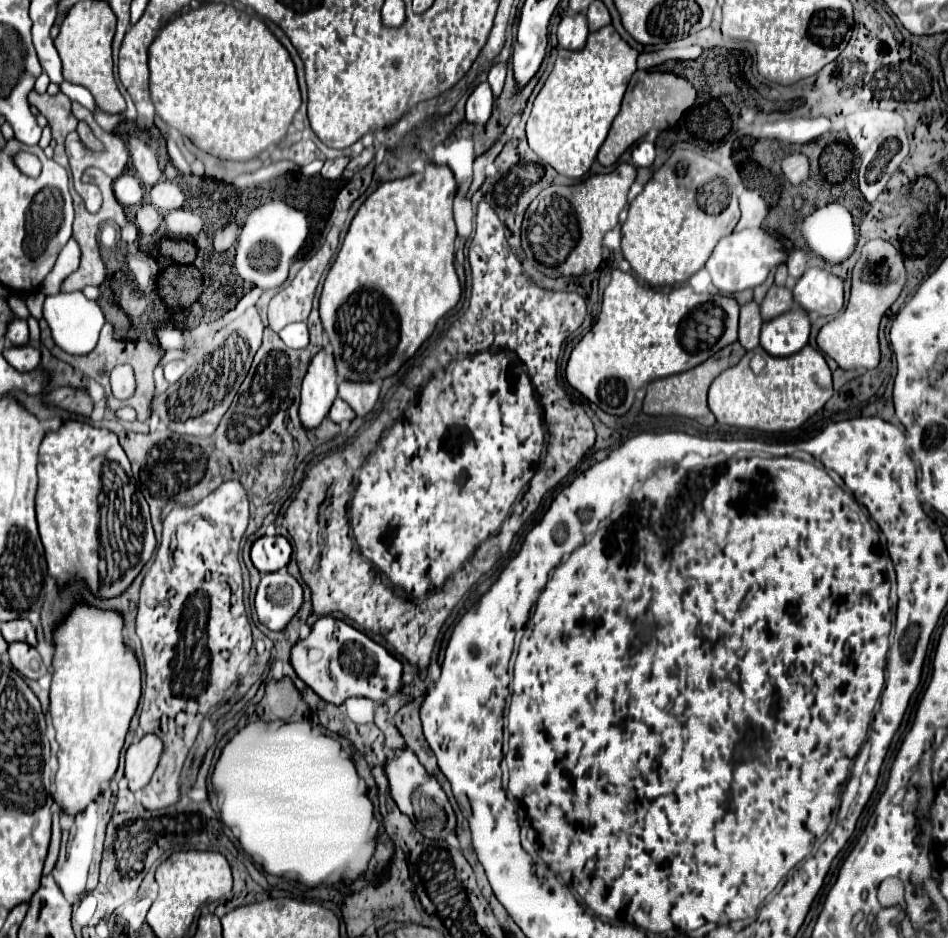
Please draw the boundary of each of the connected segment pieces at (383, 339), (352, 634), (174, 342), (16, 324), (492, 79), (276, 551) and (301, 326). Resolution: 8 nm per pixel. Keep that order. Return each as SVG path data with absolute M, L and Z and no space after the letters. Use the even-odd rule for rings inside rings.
M428 163L424 173L382 183L358 209L320 295L320 319L330 339L340 379L366 383L396 375L434 333L436 323L458 305L462 285L454 267L454 193L454 173L448 167Z
M322 617L312 625L312 633L308 639L302 639L292 649L292 667L298 677L312 687L324 701L332 705L342 705L348 697L366 697L378 703L388 703L390 697L398 697L402 693L402 663L390 655L382 645L374 643L370 637L350 627L344 621L336 621L334 617Z
M172 327L158 329L156 331L156 339L166 349L180 349L184 345L184 333L180 329L172 329Z
M14 319L14 321L8 325L6 337L8 337L14 345L18 345L18 347L26 345L26 343L30 341L30 333L28 333L26 321L24 321L24 319Z
M504 63L492 65L492 69L490 69L490 73L488 73L488 83L490 83L490 87L492 87L494 97L500 97L502 87L504 87L504 79L506 79L506 65L504 65Z
M260 537L252 545L252 563L260 573L274 573L286 567L292 559L292 545L286 537Z
M304 321L300 323L290 323L280 331L280 339L290 347L290 349L304 349L308 345L308 327Z

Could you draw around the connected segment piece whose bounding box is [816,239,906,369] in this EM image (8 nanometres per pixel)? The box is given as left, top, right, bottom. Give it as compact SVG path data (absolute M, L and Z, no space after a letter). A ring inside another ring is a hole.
M872 239L862 247L860 259L852 271L852 289L846 309L828 321L818 333L818 347L842 369L876 369L880 363L878 329L884 313L894 305L906 285L906 267L898 249L884 239Z

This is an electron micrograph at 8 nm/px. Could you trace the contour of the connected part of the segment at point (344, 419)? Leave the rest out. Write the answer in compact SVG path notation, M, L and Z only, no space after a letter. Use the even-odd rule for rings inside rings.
M336 399L334 401L334 405L332 405L332 409L330 409L330 415L328 415L334 423L350 423L350 421L354 421L354 417L356 417L356 413L350 409L350 405L346 405L346 401L342 401L342 399Z

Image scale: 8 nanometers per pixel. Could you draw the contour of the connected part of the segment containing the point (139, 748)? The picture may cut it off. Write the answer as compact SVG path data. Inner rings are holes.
M148 733L140 741L132 743L126 751L126 779L130 791L142 789L154 775L164 743L158 735Z

